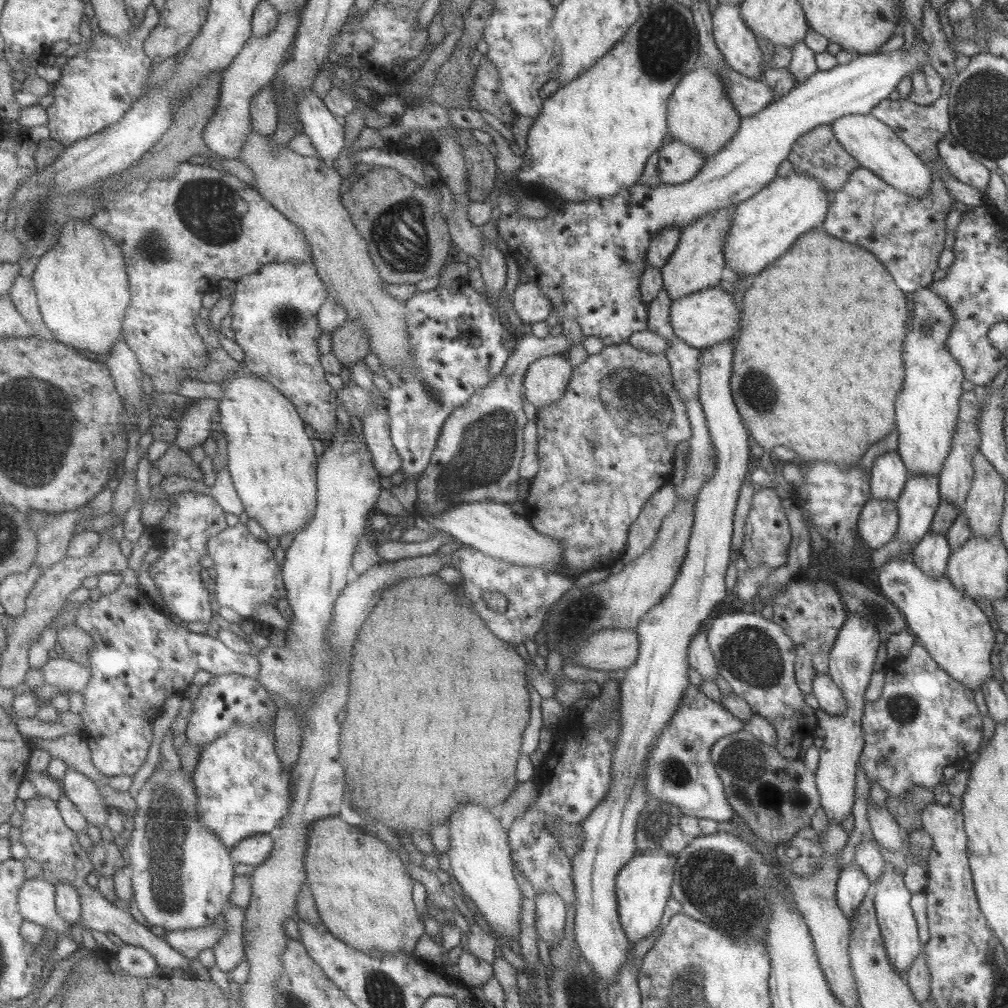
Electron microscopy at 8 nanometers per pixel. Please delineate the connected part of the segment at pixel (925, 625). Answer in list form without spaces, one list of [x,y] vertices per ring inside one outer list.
[[[910,559],[884,564],[878,572],[878,584],[883,594],[902,612],[907,627],[940,668],[953,679],[970,687],[975,692],[982,683],[992,677],[993,667],[990,658],[996,644],[995,625],[981,610],[978,602],[958,591],[948,576],[931,577],[926,575]]]

